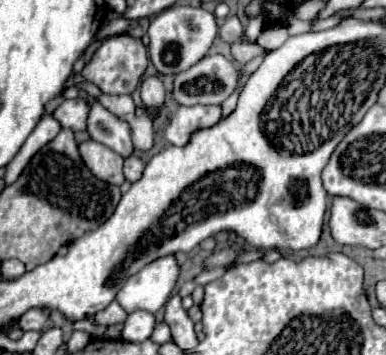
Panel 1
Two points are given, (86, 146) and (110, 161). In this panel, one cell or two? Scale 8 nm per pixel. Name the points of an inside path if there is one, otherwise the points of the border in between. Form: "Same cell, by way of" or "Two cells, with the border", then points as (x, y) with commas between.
Same cell, by way of (103, 167)

